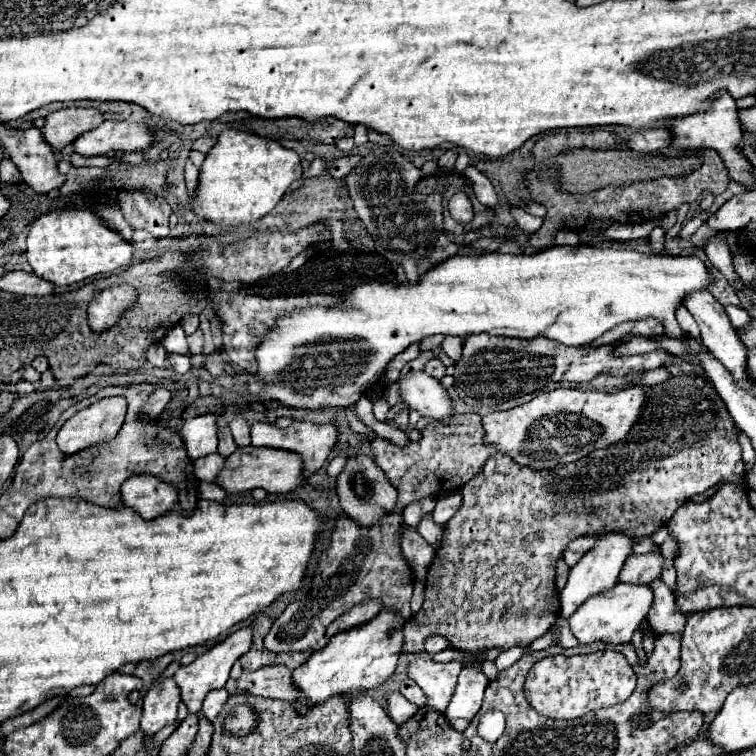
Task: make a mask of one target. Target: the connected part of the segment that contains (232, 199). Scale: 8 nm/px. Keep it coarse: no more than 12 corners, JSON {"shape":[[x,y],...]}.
{"shape":[[223,130],[201,166],[197,216],[269,214],[303,178],[279,142]]}

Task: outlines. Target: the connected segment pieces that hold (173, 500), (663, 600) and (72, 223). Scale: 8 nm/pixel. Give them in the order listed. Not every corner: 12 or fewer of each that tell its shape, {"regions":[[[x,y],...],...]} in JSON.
{"regions":[[[131,476],[123,504],[153,520],[177,504],[177,486],[157,476]],[[653,580],[649,624],[657,634],[681,634],[687,616],[675,594]],[[91,210],[27,234],[27,262],[57,286],[127,268],[133,246]]]}

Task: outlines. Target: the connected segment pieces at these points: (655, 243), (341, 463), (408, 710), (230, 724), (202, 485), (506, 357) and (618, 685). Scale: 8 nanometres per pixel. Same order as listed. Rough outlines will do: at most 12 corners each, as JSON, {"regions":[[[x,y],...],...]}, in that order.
{"regions":[[[655,226],[649,234],[653,252],[663,252],[663,226]],[[345,452],[337,454],[329,466],[329,476],[337,476],[347,462]],[[401,692],[389,694],[387,712],[399,726],[415,716],[419,706]],[[235,708],[225,732],[245,734],[255,726],[251,708]],[[200,481],[200,499],[222,502],[226,491],[215,483]],[[471,334],[455,362],[467,404],[493,406],[561,380],[661,368],[671,354],[617,354],[633,334],[567,348]],[[621,652],[547,656],[525,680],[543,716],[573,720],[635,690]]]}

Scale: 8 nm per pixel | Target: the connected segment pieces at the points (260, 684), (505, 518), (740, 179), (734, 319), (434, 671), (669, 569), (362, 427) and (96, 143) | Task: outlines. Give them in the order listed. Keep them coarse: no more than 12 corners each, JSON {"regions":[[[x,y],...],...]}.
{"regions":[[[281,664],[227,680],[229,694],[293,700],[291,670]],[[699,376],[551,470],[493,454],[443,526],[403,652],[531,644],[555,564],[745,484]],[[727,92],[709,112],[673,120],[675,150],[709,146],[751,188],[739,108]],[[734,305],[725,307],[733,326],[745,327],[751,319],[746,310]],[[411,660],[407,674],[425,692],[425,708],[445,712],[461,662]],[[665,560],[661,580],[672,591],[677,588],[675,568],[671,560]],[[354,405],[345,410],[350,429],[374,440],[375,432],[358,419]],[[105,120],[75,138],[81,156],[135,152],[155,140],[145,124]]]}

